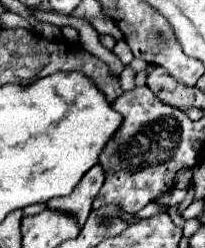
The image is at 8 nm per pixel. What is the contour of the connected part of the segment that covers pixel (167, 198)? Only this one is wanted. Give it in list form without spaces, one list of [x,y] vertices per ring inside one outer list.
[[[173,188],[169,190],[169,193],[165,193],[165,195],[161,195],[159,197],[159,201],[161,203],[165,203],[165,205],[177,205],[184,200],[187,195],[187,190]]]

